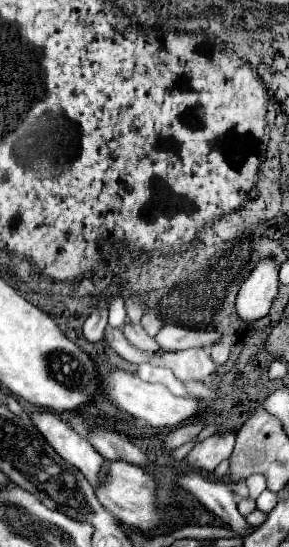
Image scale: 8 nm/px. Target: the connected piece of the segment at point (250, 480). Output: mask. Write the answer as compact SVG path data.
M251 475L251 477L247 477L247 487L249 487L249 497L251 499L257 499L265 489L267 489L267 485L265 485L265 475Z

